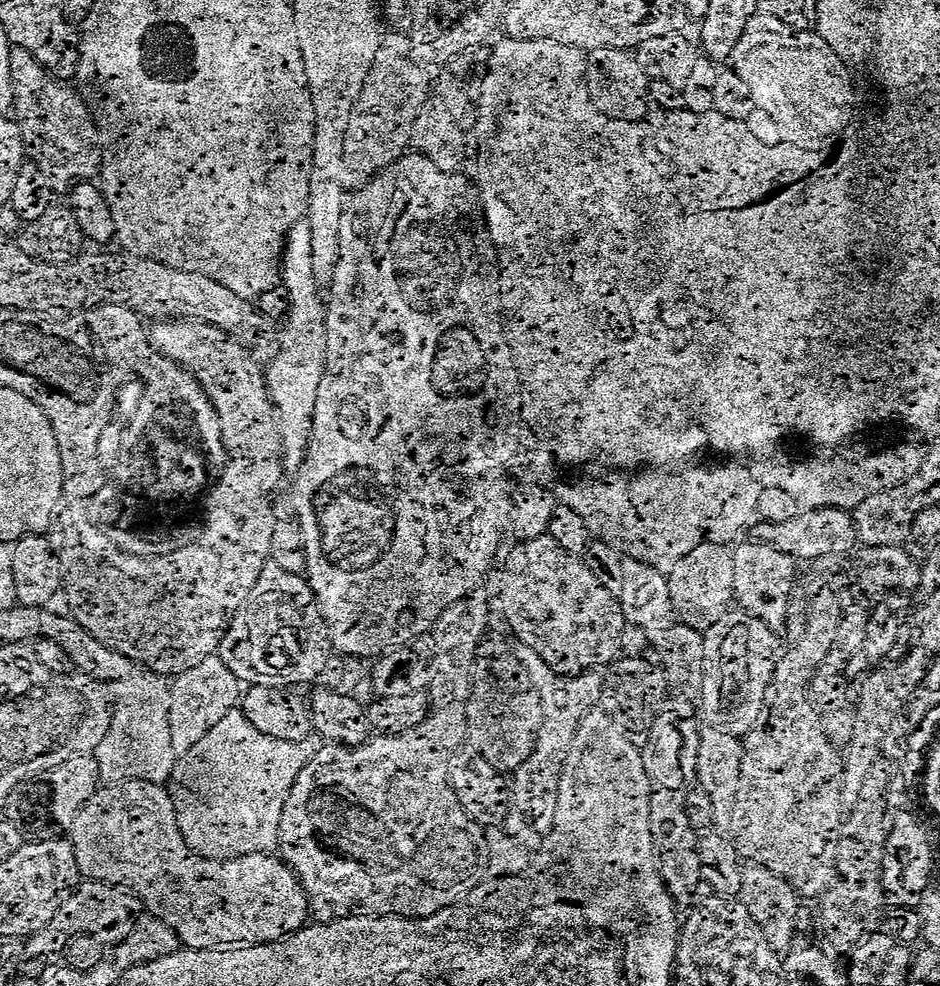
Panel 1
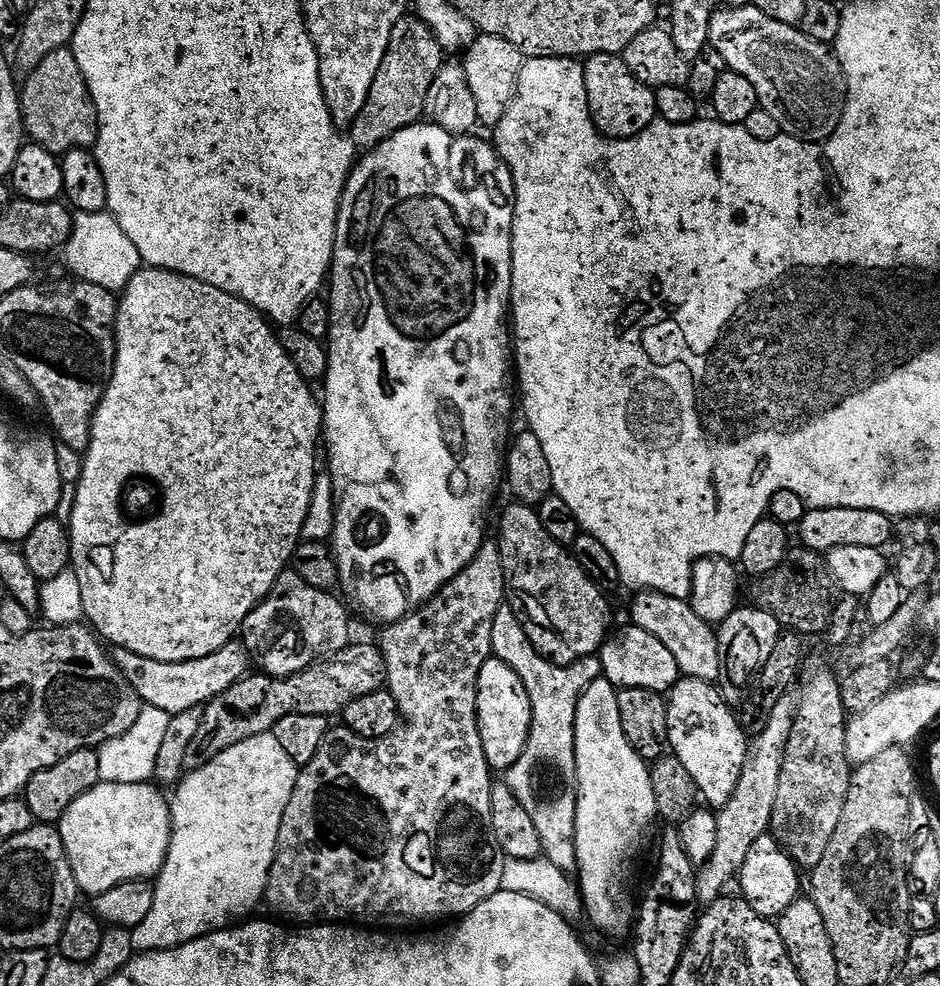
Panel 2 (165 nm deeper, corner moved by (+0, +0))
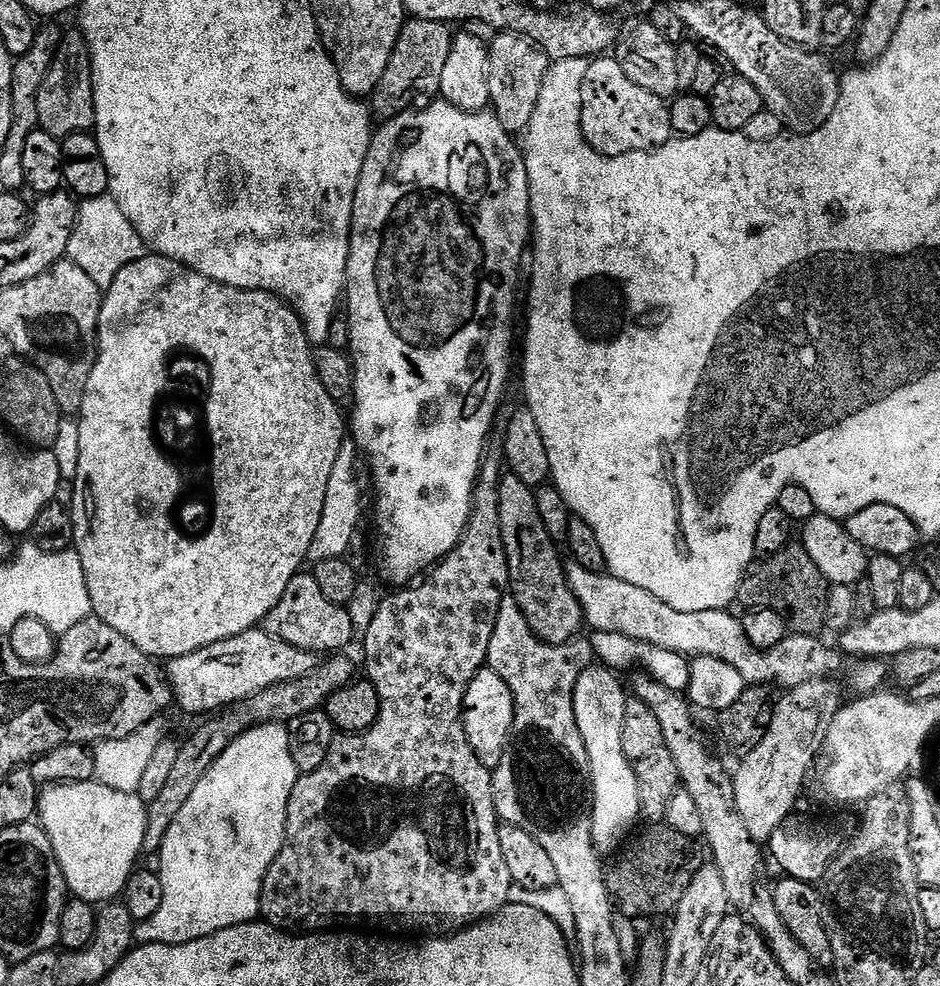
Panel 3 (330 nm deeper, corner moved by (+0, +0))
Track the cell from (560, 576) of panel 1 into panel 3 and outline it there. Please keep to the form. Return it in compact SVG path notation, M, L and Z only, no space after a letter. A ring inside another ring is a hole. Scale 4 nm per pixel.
M504 474L500 477L500 525L502 526L502 542L506 550L508 563L508 583L510 594L517 600L526 622L535 636L546 644L566 644L581 635L580 627L585 627L584 611L580 609L578 598L568 585L568 573L565 561L560 561L557 541L550 538L546 526L542 526L542 518L538 518L538 502L535 491L526 486L517 476Z

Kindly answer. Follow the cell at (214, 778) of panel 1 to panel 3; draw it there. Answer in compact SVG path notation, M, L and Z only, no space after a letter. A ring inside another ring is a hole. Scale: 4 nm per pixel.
M261 724L248 732L244 732L230 746L226 746L226 750L212 763L210 770L206 770L202 782L198 782L198 786L194 786L194 794L190 794L186 806L182 806L182 810L178 810L178 818L174 818L174 826L170 826L170 830L166 830L166 838L162 842L158 853L158 859L160 859L158 871L162 882L162 906L158 906L154 918L146 918L136 924L136 940L140 944L185 944L186 942L194 942L203 936L213 936L218 930L226 930L230 926L253 923L260 916L262 882L266 878L266 870L270 870L274 858L278 858L278 854L284 845L288 803L297 779L298 773L294 766L294 758L290 758L290 738L285 725Z

